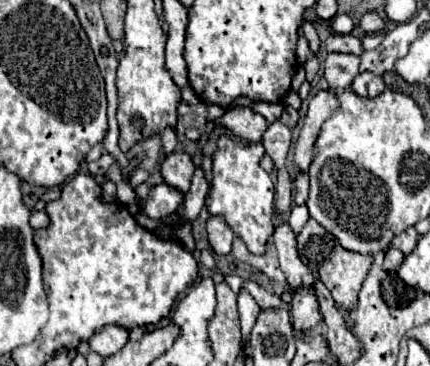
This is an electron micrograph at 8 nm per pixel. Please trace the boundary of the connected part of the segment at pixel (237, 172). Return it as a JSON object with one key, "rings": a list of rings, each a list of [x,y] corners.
{"rings":[[[223,134],[217,140],[217,150],[213,152],[213,180],[207,198],[207,208],[211,214],[221,214],[229,228],[247,244],[249,252],[263,254],[269,236],[273,234],[273,182],[269,174],[259,166],[265,148],[257,144],[243,144],[235,138]]]}

